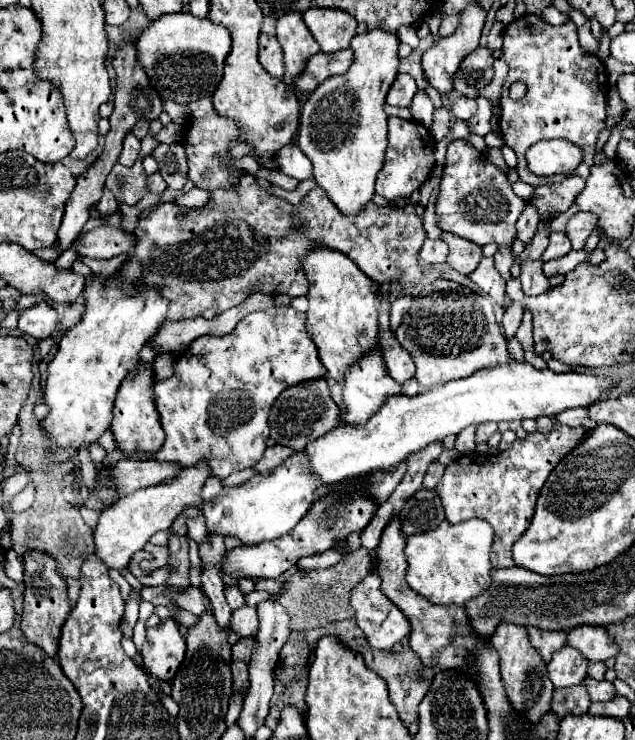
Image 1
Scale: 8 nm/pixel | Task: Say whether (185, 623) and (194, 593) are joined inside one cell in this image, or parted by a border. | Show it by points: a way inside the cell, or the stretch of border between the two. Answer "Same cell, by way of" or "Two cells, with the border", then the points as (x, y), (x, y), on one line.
Two cells, with the border (176, 606), (180, 609), (187, 610), (188, 612), (191, 612), (192, 614), (195, 614), (196, 616), (200, 617)

